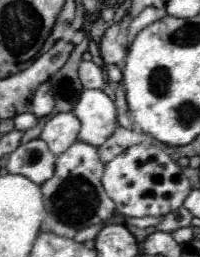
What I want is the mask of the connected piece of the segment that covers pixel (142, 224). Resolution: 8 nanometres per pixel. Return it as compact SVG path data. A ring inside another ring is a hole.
M125 218L123 220L127 226L137 226L137 228L149 228L149 226L157 226L161 222L161 218Z

